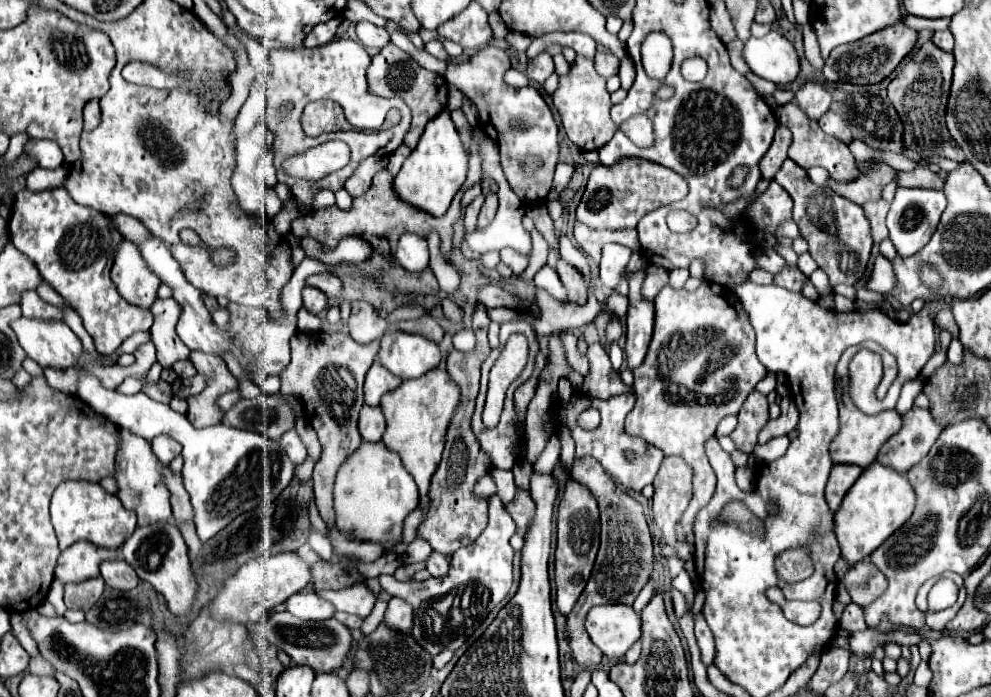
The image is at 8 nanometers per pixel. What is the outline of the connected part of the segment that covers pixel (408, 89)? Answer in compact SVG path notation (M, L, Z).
M395 45L381 49L373 57L373 61L367 69L367 83L369 83L371 93L381 95L381 97L401 97L409 105L409 109L413 111L411 129L405 135L405 145L409 149L417 147L417 141L419 141L425 125L447 107L447 83L445 83L445 79L441 75L431 73L431 71L423 69L421 65L417 65L407 53L403 53Z

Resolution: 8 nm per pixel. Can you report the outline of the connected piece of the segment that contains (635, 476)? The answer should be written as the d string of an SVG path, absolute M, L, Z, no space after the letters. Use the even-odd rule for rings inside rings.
M573 393L573 399L563 405L557 407L557 419L567 419L569 427L571 427L571 435L577 443L577 457L585 457L591 455L595 457L603 469L621 485L625 485L631 491L641 491L645 485L653 483L657 469L663 461L663 451L659 451L657 447L651 447L647 441L639 439L639 437L629 437L623 429L623 421L627 417L627 413L633 409L635 403L635 395L633 393L623 393L623 395L613 395L611 399L593 399L593 397L585 397L583 393ZM595 407L601 413L601 425L595 431L587 431L579 425L577 417L581 411Z

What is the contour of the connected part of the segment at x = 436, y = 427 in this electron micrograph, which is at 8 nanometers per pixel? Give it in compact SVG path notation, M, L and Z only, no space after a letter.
M431 369L427 375L421 375L417 379L403 381L395 391L389 391L381 399L381 409L385 415L385 435L383 443L387 445L389 451L397 453L409 471L409 475L415 479L417 489L419 489L419 505L409 513L405 519L405 529L403 529L403 541L411 543L417 535L417 527L427 517L429 511L429 485L431 477L437 471L437 465L441 461L443 445L445 445L445 433L451 421L451 415L455 407L459 405L459 387L449 379L447 371L443 369Z

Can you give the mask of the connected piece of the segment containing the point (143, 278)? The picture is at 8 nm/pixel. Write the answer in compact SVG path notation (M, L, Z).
M131 241L121 243L115 255L111 279L127 303L143 309L151 309L161 285L161 279L143 263L137 245Z

